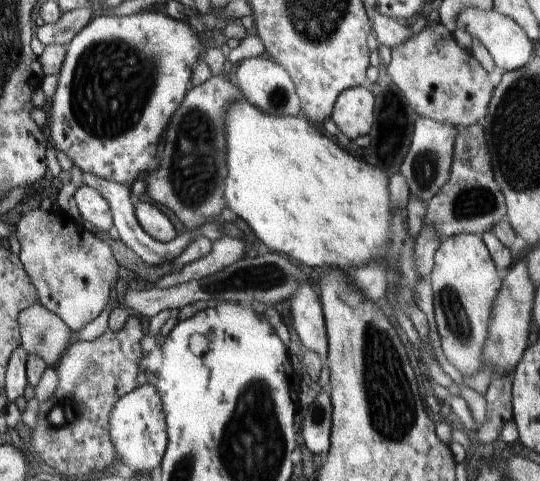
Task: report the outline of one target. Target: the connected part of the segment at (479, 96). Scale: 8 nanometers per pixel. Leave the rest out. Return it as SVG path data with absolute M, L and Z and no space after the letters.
M444 24L422 26L418 33L413 32L404 43L391 49L391 56L386 73L419 116L454 127L481 124L487 116L494 89L489 73L469 50L457 45L452 30Z

